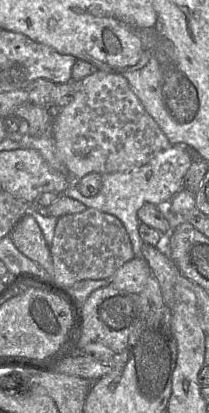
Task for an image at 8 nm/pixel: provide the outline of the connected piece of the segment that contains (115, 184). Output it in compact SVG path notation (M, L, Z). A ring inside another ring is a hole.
M171 145L168 149L156 154L147 164L128 172L102 174L102 188L92 197L84 196L76 186L72 185L63 193L83 203L87 208L95 208L116 216L124 225L130 238L135 256L142 257L143 240L139 234L140 221L137 212L145 203L165 206L183 187L183 178L192 160L184 146Z

